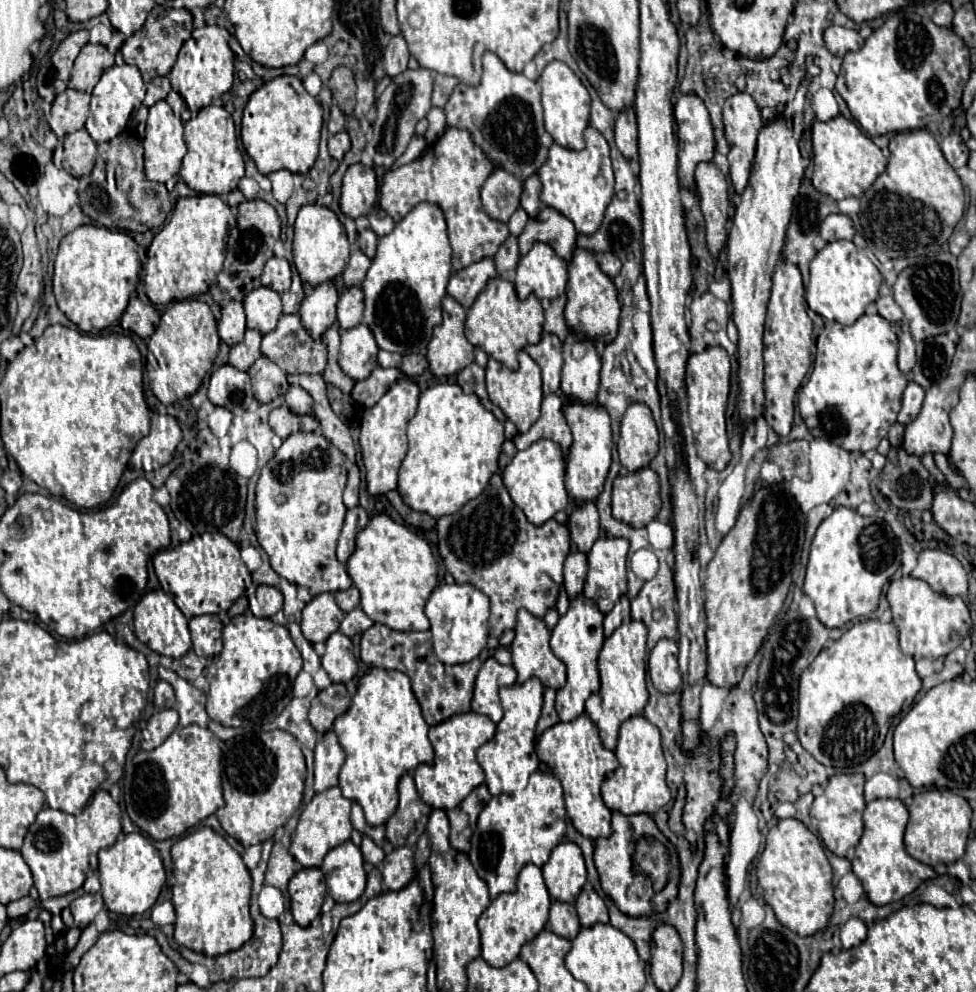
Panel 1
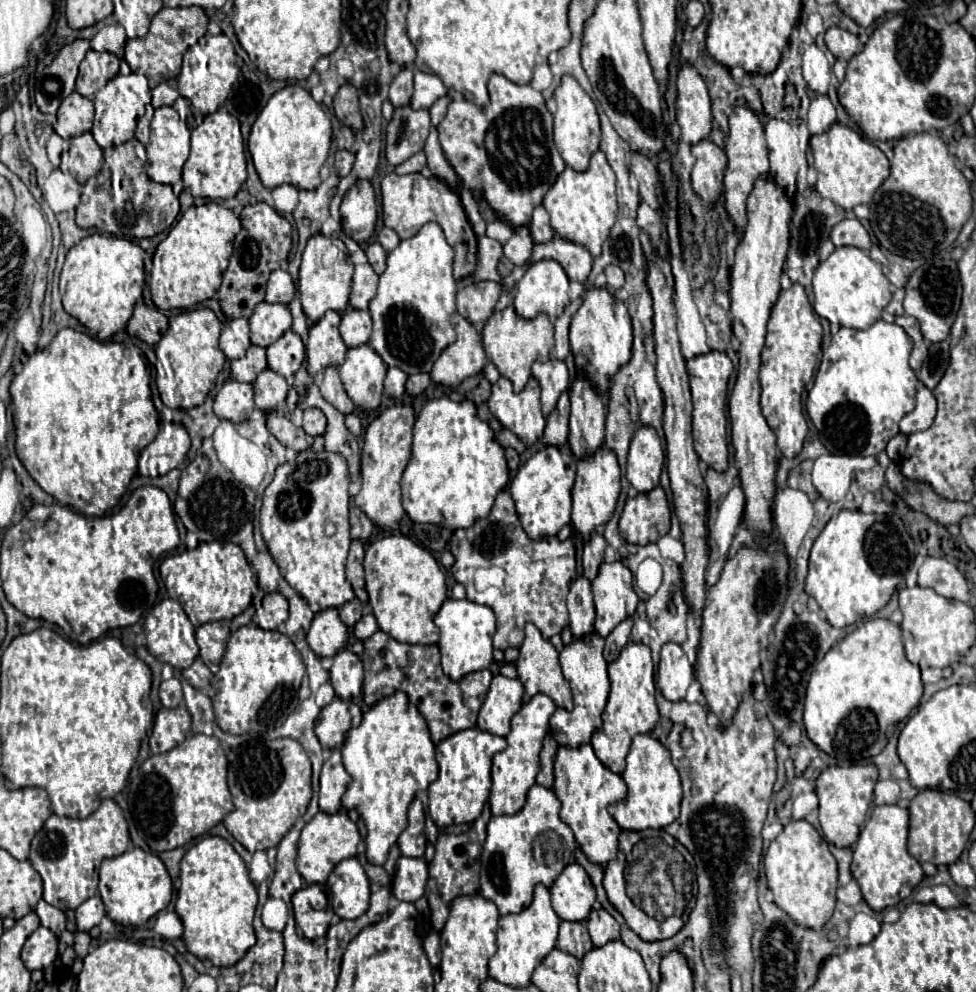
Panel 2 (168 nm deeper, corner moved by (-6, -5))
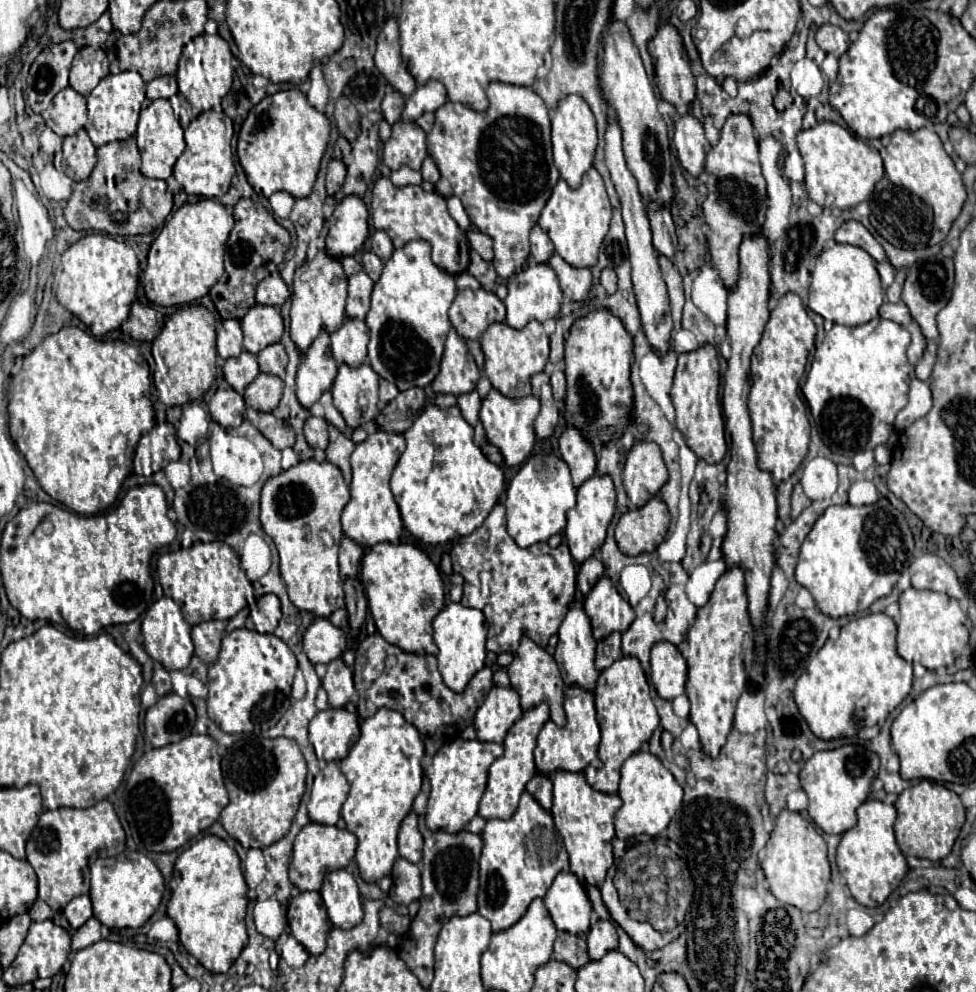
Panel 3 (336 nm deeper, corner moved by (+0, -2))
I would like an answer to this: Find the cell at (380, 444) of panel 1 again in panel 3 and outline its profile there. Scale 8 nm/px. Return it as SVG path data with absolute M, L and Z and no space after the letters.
M377 429L367 437L367 441L359 443L351 455L351 469L353 469L351 501L343 509L341 525L343 525L343 535L351 537L351 541L359 541L359 545L363 547L373 547L383 541L399 543L399 537L403 533L403 521L399 507L393 499L393 493L389 489L389 477L403 449L405 449L403 435L391 435Z

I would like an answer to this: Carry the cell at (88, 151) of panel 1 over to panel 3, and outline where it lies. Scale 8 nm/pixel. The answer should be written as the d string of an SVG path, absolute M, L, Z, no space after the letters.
M85 129L75 135L65 137L63 141L63 171L73 181L83 181L91 175L95 167L95 145L91 143Z

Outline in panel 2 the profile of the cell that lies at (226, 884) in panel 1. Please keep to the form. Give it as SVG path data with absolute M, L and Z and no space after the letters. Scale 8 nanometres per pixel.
M207 836L185 852L179 880L175 910L183 920L183 942L187 950L199 960L211 960L213 966L233 966L255 944L253 916L257 888L249 878L245 862L227 840Z

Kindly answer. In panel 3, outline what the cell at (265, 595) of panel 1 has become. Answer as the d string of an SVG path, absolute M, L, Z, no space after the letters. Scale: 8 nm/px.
M263 595L257 599L257 609L249 615L253 621L255 631L259 633L273 633L281 619L281 607L277 595Z

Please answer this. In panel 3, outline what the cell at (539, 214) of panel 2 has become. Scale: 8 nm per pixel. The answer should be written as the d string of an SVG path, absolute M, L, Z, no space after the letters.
M535 225L531 231L531 257L533 257L533 261L547 263L553 253L555 253L555 247L551 245L551 239L547 237L547 233L541 231L539 225Z

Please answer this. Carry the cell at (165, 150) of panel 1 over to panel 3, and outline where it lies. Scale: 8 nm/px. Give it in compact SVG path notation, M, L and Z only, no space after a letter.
M157 99L149 107L141 111L139 127L135 133L137 147L141 151L141 173L149 179L167 179L173 173L173 165L185 149L184 129L179 125L179 119L173 115L171 103L167 99Z

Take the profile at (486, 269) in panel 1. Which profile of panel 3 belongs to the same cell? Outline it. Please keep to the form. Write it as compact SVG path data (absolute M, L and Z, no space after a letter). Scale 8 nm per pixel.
M485 289L459 291L451 309L449 319L455 331L465 339L479 339L491 323L505 319L505 305L495 293Z

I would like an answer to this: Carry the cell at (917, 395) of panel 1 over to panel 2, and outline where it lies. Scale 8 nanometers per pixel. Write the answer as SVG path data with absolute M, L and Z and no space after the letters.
M919 384L917 388L917 406L913 412L905 414L903 420L899 422L899 428L905 436L919 432L919 430L927 430L933 420L935 420L935 412L937 412L937 404L935 404L935 396L931 394L929 388L925 388L923 384Z

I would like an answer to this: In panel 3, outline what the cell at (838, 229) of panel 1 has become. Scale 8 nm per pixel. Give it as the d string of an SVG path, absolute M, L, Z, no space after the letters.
M845 221L837 233L835 233L837 243L849 243L865 249L875 261L885 261L885 249L877 243L877 239L859 223L859 221Z

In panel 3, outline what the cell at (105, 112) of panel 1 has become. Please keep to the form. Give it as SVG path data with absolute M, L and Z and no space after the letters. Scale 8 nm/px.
M121 71L119 75L107 75L87 97L89 109L89 127L87 133L95 147L101 147L111 141L123 141L135 135L141 103L145 101L145 81L135 71Z

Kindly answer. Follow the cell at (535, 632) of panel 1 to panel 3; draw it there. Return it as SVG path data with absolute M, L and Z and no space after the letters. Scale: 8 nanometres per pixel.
M529 637L521 639L521 647L517 649L513 663L507 667L509 679L511 679L511 687L519 693L521 697L521 707L523 711L533 709L539 703L547 703L551 709L551 721L559 727L565 725L565 711L563 711L563 701L565 701L565 691L563 691L563 679L559 673L559 667L555 663L555 659L541 649L539 645L535 645Z

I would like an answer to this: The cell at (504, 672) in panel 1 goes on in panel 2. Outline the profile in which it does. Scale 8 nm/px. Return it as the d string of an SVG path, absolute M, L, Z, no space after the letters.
M501 674L493 676L487 698L479 710L477 728L497 736L507 736L509 722L513 714L521 708L521 700L523 684L519 678L507 678Z

